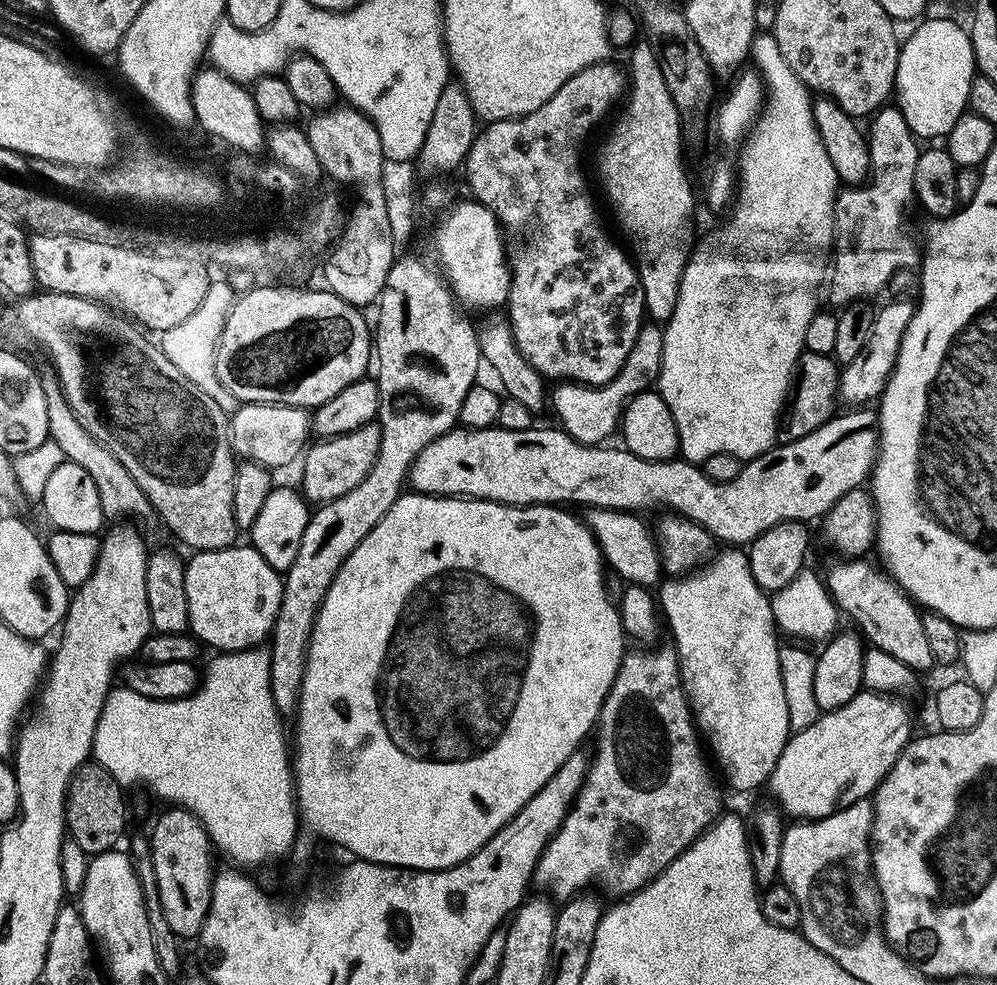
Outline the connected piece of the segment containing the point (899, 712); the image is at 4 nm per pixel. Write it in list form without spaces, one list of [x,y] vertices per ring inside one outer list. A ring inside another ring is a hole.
[[[861,690],[841,708],[825,711],[813,725],[801,732],[792,732],[770,777],[775,803],[785,817],[796,822],[821,820],[860,800],[869,799],[913,739],[912,716],[904,703],[903,699],[888,694]]]

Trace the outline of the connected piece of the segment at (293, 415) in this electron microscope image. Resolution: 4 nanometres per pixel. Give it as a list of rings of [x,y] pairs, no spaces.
[[[244,404],[240,410],[233,413],[230,422],[230,434],[233,438],[233,447],[240,453],[244,452],[251,461],[262,464],[263,466],[277,470],[290,465],[296,458],[301,457],[307,445],[308,434],[311,435],[311,415],[307,409],[286,407],[284,405],[273,404]]]

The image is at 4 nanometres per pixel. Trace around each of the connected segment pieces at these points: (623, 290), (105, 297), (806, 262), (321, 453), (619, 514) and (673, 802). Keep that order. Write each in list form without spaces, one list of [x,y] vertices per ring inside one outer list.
[[[601,62],[591,64],[578,74],[574,74],[568,79],[560,89],[547,100],[538,110],[534,110],[525,116],[515,116],[512,120],[494,120],[487,125],[485,130],[477,131],[472,137],[472,145],[468,151],[468,156],[463,162],[462,172],[468,175],[468,188],[471,195],[479,204],[487,204],[500,222],[503,235],[506,237],[506,255],[508,266],[512,273],[512,285],[508,288],[508,302],[506,311],[507,323],[511,325],[513,342],[526,363],[532,367],[533,371],[541,377],[549,376],[555,382],[571,382],[582,384],[589,388],[601,388],[608,384],[622,370],[634,342],[638,338],[640,329],[646,320],[646,309],[644,306],[644,291],[640,285],[640,274],[636,270],[633,257],[627,251],[623,252],[614,241],[608,237],[608,232],[604,229],[604,224],[600,221],[600,216],[596,213],[596,204],[587,196],[588,180],[584,177],[584,143],[588,140],[588,135],[603,122],[608,116],[608,111],[621,103],[626,92],[626,76],[619,72],[612,65],[612,62]]]
[[[33,235],[30,240],[30,255],[32,258],[32,267],[34,269],[35,279],[49,293],[60,293],[62,295],[72,295],[91,298],[97,302],[103,302],[108,306],[115,306],[125,317],[131,318],[137,325],[143,326],[145,329],[153,328],[156,334],[163,334],[172,327],[186,322],[188,318],[199,308],[199,304],[206,298],[206,292],[210,281],[210,274],[207,270],[205,261],[200,258],[190,256],[191,254],[183,254],[178,258],[173,256],[155,256],[144,254],[142,249],[123,248],[122,246],[104,246],[98,241],[90,241],[86,238],[74,238],[73,236],[37,236]]]
[[[761,31],[753,38],[750,60],[751,63],[757,64],[755,67],[758,69],[758,75],[764,85],[766,99],[760,115],[756,117],[754,127],[747,133],[746,139],[743,141],[745,144],[744,149],[740,152],[738,191],[735,193],[734,203],[727,213],[727,215],[729,214],[728,221],[721,228],[714,229],[701,244],[699,241],[693,247],[692,255],[688,257],[688,265],[685,266],[680,279],[680,293],[676,299],[672,317],[663,325],[664,349],[660,363],[658,391],[672,412],[680,435],[680,452],[683,459],[689,462],[705,462],[712,455],[732,455],[741,462],[747,462],[756,459],[764,452],[768,452],[777,443],[776,423],[779,420],[781,423],[782,413],[785,411],[786,401],[789,399],[790,389],[794,384],[794,373],[797,371],[800,357],[805,351],[806,326],[810,326],[810,318],[814,318],[817,314],[816,299],[820,296],[820,283],[823,280],[825,283],[826,273],[830,268],[830,253],[834,248],[838,181],[834,166],[830,162],[830,154],[826,154],[826,146],[820,140],[816,119],[812,117],[814,102],[812,98],[808,98],[810,89],[786,64],[781,50],[779,50],[778,42],[771,31]]]
[[[373,422],[363,424],[353,432],[316,442],[320,444],[314,446],[312,444],[302,460],[302,463],[304,462],[303,495],[312,502],[314,500],[315,502],[327,502],[337,500],[339,496],[344,496],[350,490],[354,490],[366,478],[368,471],[374,467],[376,460],[380,457],[381,431],[379,423]]]
[[[588,508],[586,523],[600,543],[600,551],[607,565],[616,570],[617,574],[628,584],[643,584],[645,586],[656,586],[662,580],[662,549],[654,535],[650,524],[639,520],[637,513],[632,510],[621,510],[619,508]]]
[[[671,647],[660,648],[657,652],[648,652],[652,650],[640,651],[644,652],[629,651],[625,655],[623,662],[620,663],[614,686],[608,691],[608,696],[604,700],[598,721],[600,741],[596,744],[596,757],[594,755],[591,757],[588,776],[584,779],[580,793],[576,796],[576,802],[566,814],[566,818],[562,822],[562,826],[557,830],[554,839],[545,848],[536,867],[534,884],[535,887],[538,886],[544,891],[541,893],[551,894],[553,897],[572,898],[585,890],[591,889],[588,888],[591,884],[601,884],[610,895],[616,896],[614,898],[627,898],[633,892],[637,892],[640,888],[644,888],[649,884],[658,873],[664,872],[666,866],[670,866],[670,862],[674,862],[674,858],[681,856],[695,840],[699,839],[704,832],[707,832],[721,815],[720,788],[716,785],[716,780],[712,777],[711,770],[708,769],[709,757],[706,755],[705,745],[702,743],[702,737],[696,727],[686,689],[680,683],[680,658]]]

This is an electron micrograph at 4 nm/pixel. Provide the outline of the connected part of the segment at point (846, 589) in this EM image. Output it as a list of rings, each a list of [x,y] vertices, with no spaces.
[[[848,558],[844,564],[836,564],[826,575],[828,591],[831,593],[836,606],[845,617],[856,620],[856,624],[861,628],[859,631],[866,637],[867,643],[874,648],[886,650],[890,658],[898,658],[898,662],[906,662],[917,674],[924,674],[928,667],[933,667],[934,661],[930,650],[929,639],[926,638],[926,629],[923,626],[924,616],[921,609],[917,607],[911,596],[888,575],[887,571],[875,568],[868,561],[868,558]]]

